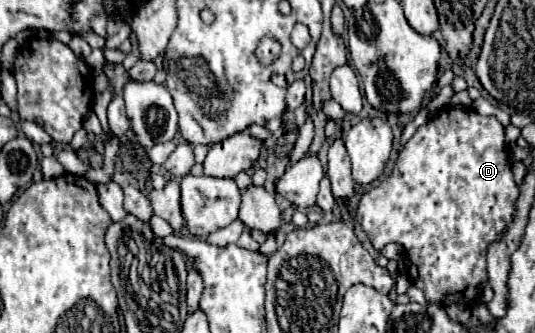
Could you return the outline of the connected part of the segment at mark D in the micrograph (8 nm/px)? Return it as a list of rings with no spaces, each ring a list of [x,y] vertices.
[[[446,107],[436,119],[432,119],[426,125],[416,129],[416,133],[408,139],[408,143],[400,151],[390,177],[384,179],[378,187],[372,187],[368,193],[362,195],[358,209],[356,209],[356,217],[376,249],[382,249],[386,243],[398,243],[404,249],[404,255],[410,259],[406,273],[408,273],[410,281],[418,289],[424,291],[424,295],[430,303],[442,303],[444,295],[450,295],[458,303],[458,301],[466,299],[468,287],[478,287],[480,283],[484,283],[488,279],[488,275],[486,275],[486,247],[494,239],[498,239],[498,235],[502,235],[502,231],[506,231],[506,223],[510,223],[510,215],[514,215],[514,199],[518,199],[518,187],[512,177],[512,161],[508,155],[508,147],[504,141],[504,127],[500,125],[500,121],[496,117],[482,117],[480,113],[476,113],[472,109]]]

